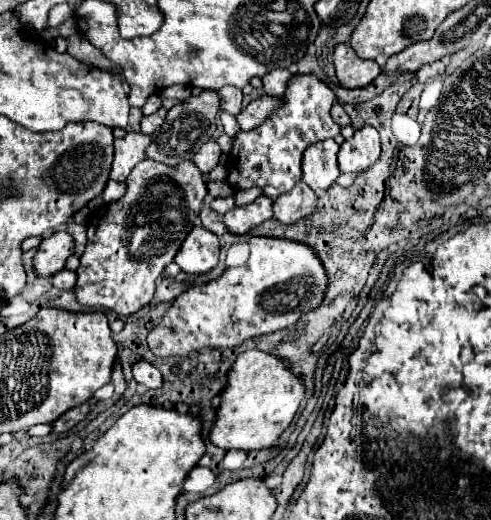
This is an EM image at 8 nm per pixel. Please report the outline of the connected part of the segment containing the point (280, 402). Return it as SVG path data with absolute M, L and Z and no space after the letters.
M259 350L241 352L227 370L227 384L221 392L221 404L217 406L217 420L209 432L209 440L223 450L237 448L251 452L271 448L291 424L303 398L305 386L301 378L293 376L281 358Z

